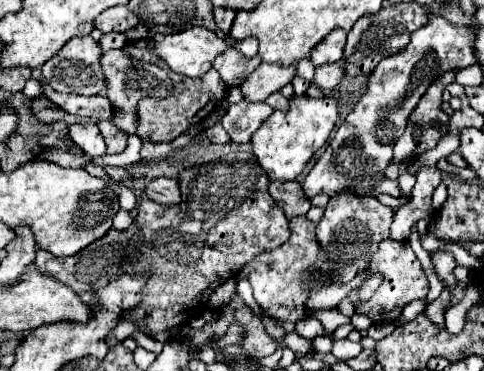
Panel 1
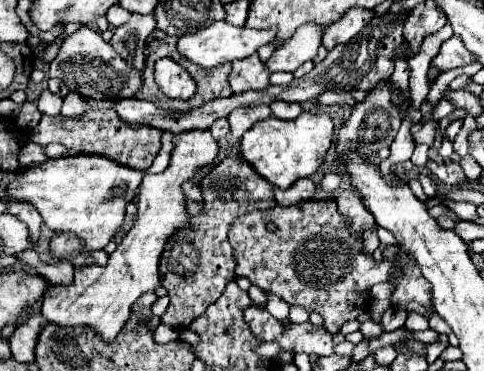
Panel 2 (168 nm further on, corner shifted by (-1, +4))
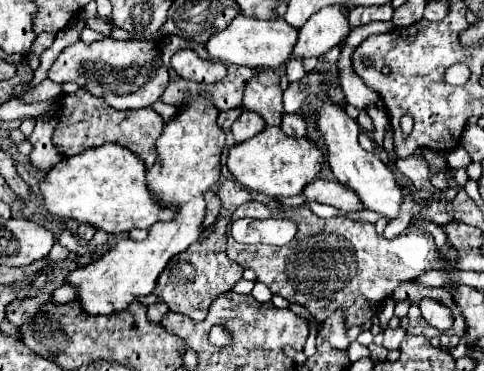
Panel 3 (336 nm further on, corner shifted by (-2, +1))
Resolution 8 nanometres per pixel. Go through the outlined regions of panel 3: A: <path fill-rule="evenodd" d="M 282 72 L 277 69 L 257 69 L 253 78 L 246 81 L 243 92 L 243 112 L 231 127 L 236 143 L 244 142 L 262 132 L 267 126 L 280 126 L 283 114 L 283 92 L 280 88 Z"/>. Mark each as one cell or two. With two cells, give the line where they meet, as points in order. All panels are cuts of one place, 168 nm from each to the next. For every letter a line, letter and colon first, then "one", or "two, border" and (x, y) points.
A: two, border (243, 109), (255, 111), (266, 124)

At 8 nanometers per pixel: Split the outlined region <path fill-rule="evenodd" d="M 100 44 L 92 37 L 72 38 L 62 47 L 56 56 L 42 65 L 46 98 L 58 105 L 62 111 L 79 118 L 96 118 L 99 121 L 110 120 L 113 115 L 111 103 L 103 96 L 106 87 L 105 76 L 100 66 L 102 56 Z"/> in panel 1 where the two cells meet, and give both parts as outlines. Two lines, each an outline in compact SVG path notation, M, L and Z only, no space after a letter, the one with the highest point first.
M90 36L70 39L70 42L66 43L54 58L42 65L45 84L59 93L75 93L85 96L103 94L106 84L100 66L102 54L100 44Z
M43 84L46 98L58 105L62 111L79 118L96 118L99 121L110 120L113 115L111 103L103 94L94 96L77 95L75 93L59 93Z

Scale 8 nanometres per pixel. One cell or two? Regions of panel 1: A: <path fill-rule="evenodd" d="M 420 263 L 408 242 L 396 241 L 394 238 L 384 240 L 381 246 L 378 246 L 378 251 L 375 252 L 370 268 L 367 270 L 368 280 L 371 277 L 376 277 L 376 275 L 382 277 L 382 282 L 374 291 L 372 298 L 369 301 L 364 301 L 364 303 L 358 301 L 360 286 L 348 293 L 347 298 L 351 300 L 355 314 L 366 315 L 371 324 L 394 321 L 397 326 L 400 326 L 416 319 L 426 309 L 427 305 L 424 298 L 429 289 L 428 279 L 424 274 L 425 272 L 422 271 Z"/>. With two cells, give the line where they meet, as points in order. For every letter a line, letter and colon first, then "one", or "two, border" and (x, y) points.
A: two, border (423, 299), (411, 301), (401, 311), (396, 322)

